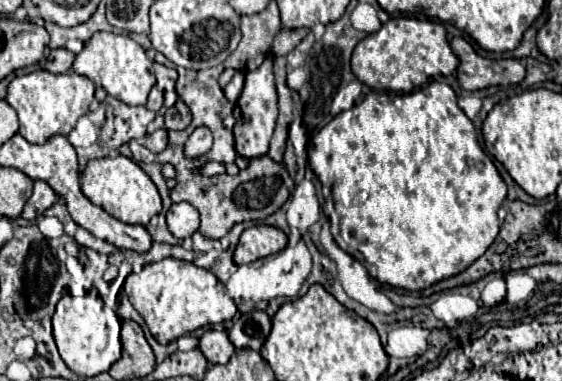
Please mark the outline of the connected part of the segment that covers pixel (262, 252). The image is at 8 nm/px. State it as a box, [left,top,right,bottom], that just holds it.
[234,225,288,265]

